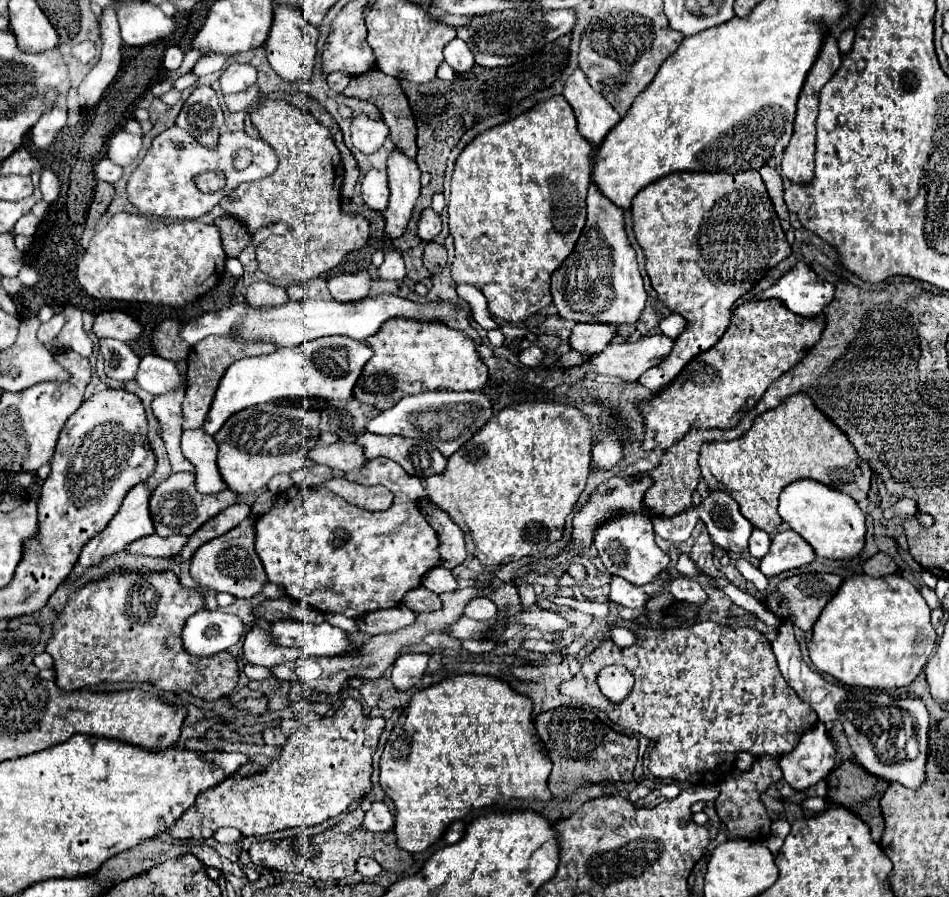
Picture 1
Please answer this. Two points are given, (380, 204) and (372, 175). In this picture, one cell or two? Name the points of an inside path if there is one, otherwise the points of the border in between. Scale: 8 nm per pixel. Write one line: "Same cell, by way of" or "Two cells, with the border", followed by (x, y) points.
Same cell, by way of (375, 190)

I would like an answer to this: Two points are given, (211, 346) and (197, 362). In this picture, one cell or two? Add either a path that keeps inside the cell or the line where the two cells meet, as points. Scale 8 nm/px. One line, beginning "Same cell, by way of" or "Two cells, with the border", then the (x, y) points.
Same cell, by way of (208, 352)

